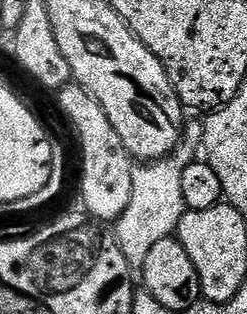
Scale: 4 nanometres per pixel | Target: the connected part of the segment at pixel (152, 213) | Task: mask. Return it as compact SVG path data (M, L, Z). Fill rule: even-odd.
M188 120L182 130L181 142L177 143L171 154L134 166L131 198L124 213L116 220L116 229L113 229L114 238L130 267L139 269L146 263L151 247L176 232L187 210L183 201L183 169L196 160L203 140L204 124L200 120Z

